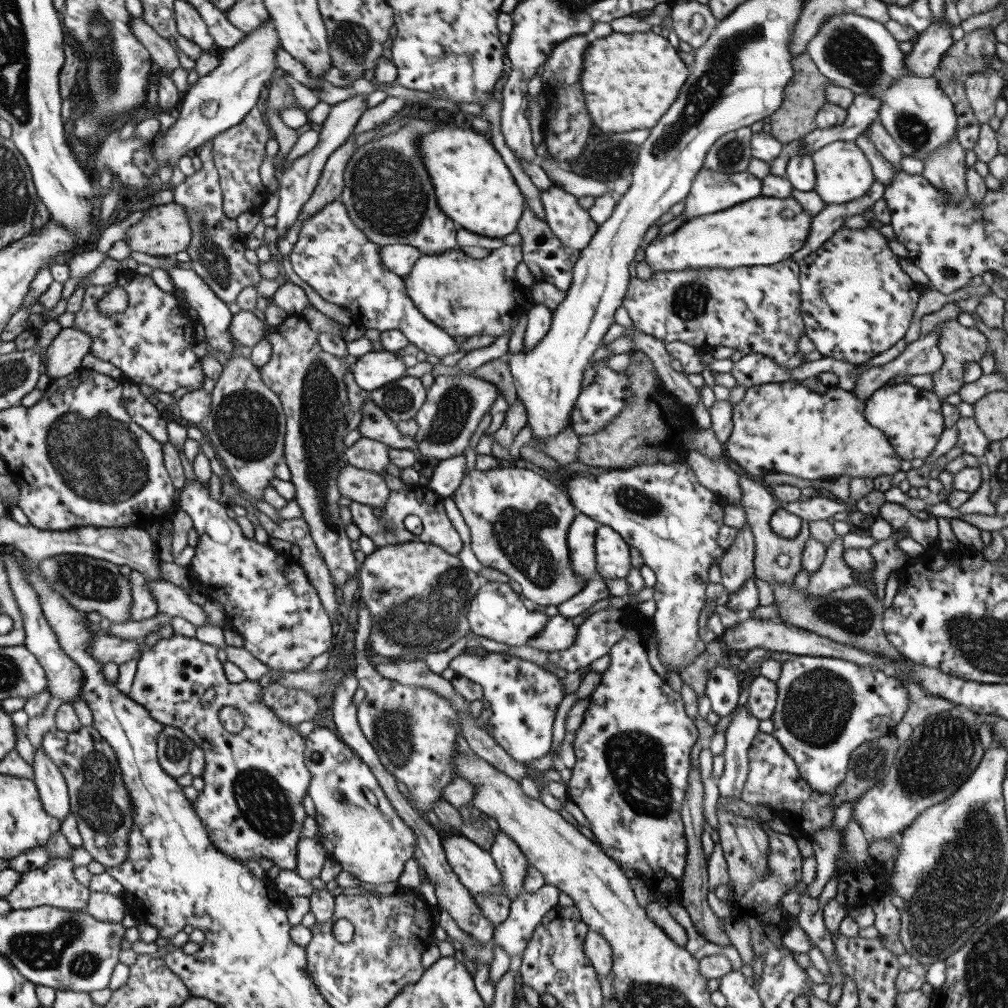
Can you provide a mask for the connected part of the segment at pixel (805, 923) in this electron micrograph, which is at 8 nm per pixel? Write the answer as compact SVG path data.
M804 889L799 897L801 907L796 919L799 926L807 934L810 942L817 947L826 960L834 960L836 958L835 949L830 939L830 934L824 927L823 911L819 909L817 899L811 899Z

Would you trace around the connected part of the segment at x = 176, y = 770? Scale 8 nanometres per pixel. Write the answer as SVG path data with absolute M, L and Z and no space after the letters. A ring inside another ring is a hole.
M164 726L156 738L157 762L163 772L175 779L187 773L189 753L194 745L178 728Z

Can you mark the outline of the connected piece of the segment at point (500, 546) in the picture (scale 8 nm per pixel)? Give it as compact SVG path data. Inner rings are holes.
M502 465L500 467L476 467L467 473L462 475L459 486L451 494L451 500L458 508L464 523L467 525L470 534L470 546L473 555L481 566L489 567L503 573L509 578L509 581L518 590L520 597L528 605L537 605L539 609L546 608L548 606L557 607L561 602L568 600L573 595L579 593L583 588L583 582L573 574L571 570L571 562L569 562L569 554L566 544L566 534L573 517L577 514L576 508L569 502L569 498L566 493L561 489L561 486L555 486L551 483L551 480L543 476L539 471L530 470L527 468L517 468L512 465Z

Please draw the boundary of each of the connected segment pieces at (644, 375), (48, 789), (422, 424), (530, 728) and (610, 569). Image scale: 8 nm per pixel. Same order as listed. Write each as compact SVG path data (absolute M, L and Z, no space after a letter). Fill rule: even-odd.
M631 350L626 353L630 358L630 365L625 369L624 375L628 380L628 388L632 392L632 399L599 430L590 435L578 436L576 461L587 466L601 466L601 468L617 469L620 466L634 467L635 465L653 464L659 461L659 452L671 452L675 456L674 461L684 462L686 452L696 450L707 458L724 457L721 443L715 438L711 429L703 429L696 426L691 420L691 411L680 400L660 383L661 377L657 376L652 362L641 354L639 350Z
M43 747L34 748L32 758L33 782L36 786L44 811L55 817L59 824L65 820L70 812L68 790L63 775L57 766L48 759Z
M465 371L459 376L435 376L430 388L426 390L423 404L413 418L418 431L411 437L417 452L427 460L435 458L439 461L464 454L471 434L475 432L483 413L490 409L498 394L499 391L493 384L472 375L465 375Z
M487 651L486 655L459 653L448 663L455 675L478 684L486 704L480 727L513 759L526 765L551 751L551 726L563 697L561 675L519 657Z
M599 525L594 536L595 571L601 579L625 578L630 569L628 545L608 526Z

